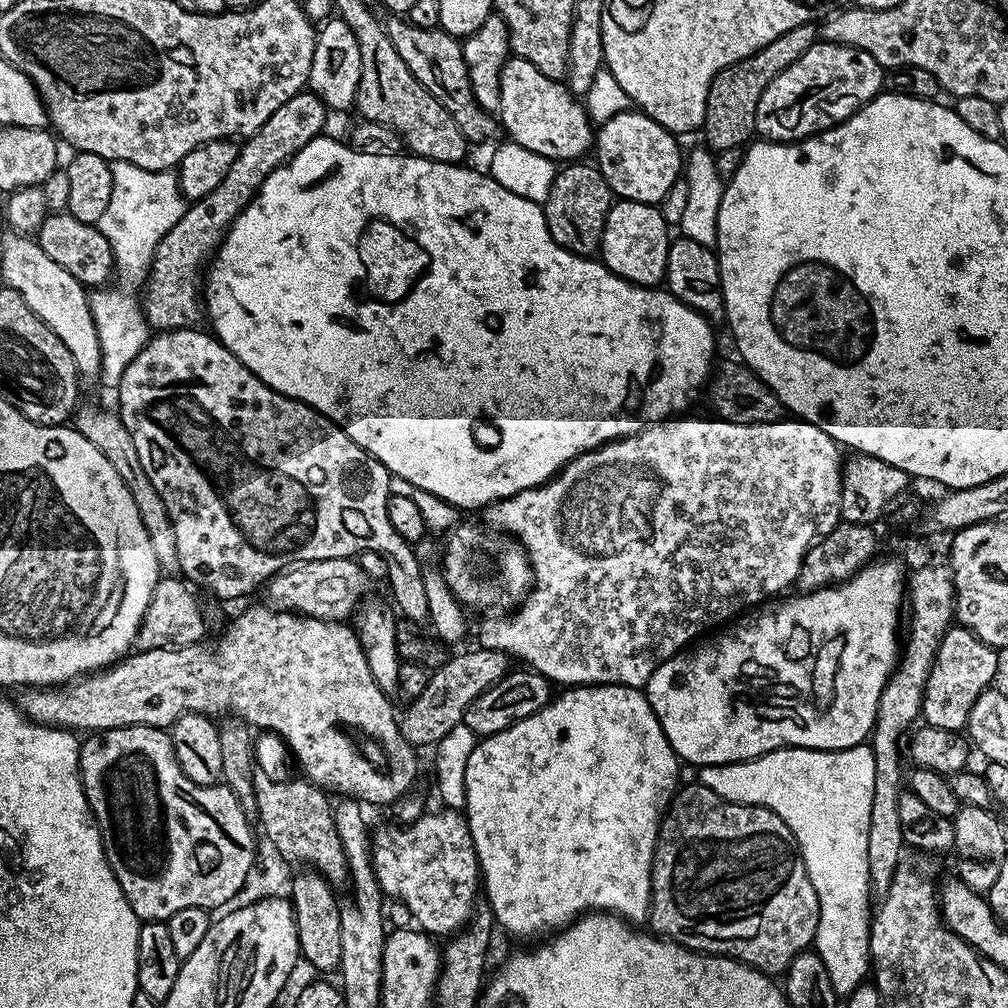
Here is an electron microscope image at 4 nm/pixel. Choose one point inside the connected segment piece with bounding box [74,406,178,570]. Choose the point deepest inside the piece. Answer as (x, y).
(104, 429)

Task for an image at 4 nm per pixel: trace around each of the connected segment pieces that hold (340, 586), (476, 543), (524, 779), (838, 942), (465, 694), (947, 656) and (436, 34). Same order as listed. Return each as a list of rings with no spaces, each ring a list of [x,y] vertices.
[[[326,558],[286,568],[277,576],[273,576],[266,585],[267,603],[285,612],[313,616],[319,620],[344,622],[357,611],[358,605],[365,599],[363,596],[368,592],[368,584],[370,585],[370,577],[359,567],[355,559]]]
[[[464,522],[457,523],[456,527],[451,532],[447,533],[446,539],[448,540],[444,544],[444,564],[442,563],[442,571],[444,574],[445,582],[448,584],[450,590],[457,597],[457,599],[469,609],[472,608],[492,608],[488,610],[496,610],[499,604],[508,604],[511,600],[515,602],[523,601],[524,597],[528,595],[530,589],[534,584],[534,577],[532,574],[532,564],[528,561],[528,554],[520,547],[519,543],[511,535],[495,530],[489,530],[487,527],[476,524],[464,524]]]
[[[589,684],[572,686],[561,692],[564,693],[561,696],[560,693],[553,695],[548,704],[542,706],[542,710],[530,714],[530,718],[522,718],[514,722],[514,726],[498,734],[483,737],[474,746],[470,762],[466,762],[464,808],[470,834],[473,836],[474,850],[477,852],[482,892],[492,908],[495,923],[499,927],[501,924],[512,936],[544,938],[557,930],[567,928],[577,918],[589,912],[610,912],[629,922],[647,921],[648,907],[652,905],[652,859],[660,833],[660,821],[668,811],[668,805],[681,783],[681,761],[670,746],[647,695],[641,689],[625,684]]]
[[[867,743],[855,744],[852,748],[838,748],[835,750],[821,750],[818,748],[779,748],[773,752],[767,752],[764,756],[756,756],[752,760],[739,760],[737,764],[706,764],[699,769],[699,783],[705,784],[714,794],[718,794],[724,800],[732,800],[735,804],[751,804],[758,808],[769,808],[790,830],[796,839],[796,845],[800,848],[800,856],[808,871],[810,882],[818,894],[818,906],[820,917],[816,927],[814,951],[826,962],[826,971],[830,974],[830,982],[834,985],[837,997],[847,998],[852,995],[855,988],[865,983],[870,976],[870,957],[868,954],[868,934],[870,931],[870,908],[868,912],[868,900],[872,896],[870,865],[867,861],[867,835],[870,834],[870,806],[874,802],[874,778],[876,777],[876,763],[871,747]]]
[[[474,648],[458,655],[451,655],[442,667],[435,669],[430,675],[426,689],[418,696],[416,700],[411,701],[407,707],[406,714],[401,715],[400,733],[410,742],[413,747],[422,748],[422,746],[434,746],[442,740],[454,728],[454,726],[463,723],[466,710],[472,705],[478,697],[490,686],[496,684],[502,677],[508,675],[512,670],[512,658],[508,653],[494,651],[489,648]]]
[[[949,627],[938,646],[930,674],[926,678],[920,707],[923,723],[938,730],[960,732],[967,729],[971,707],[995,678],[995,666],[998,665],[996,654],[997,649],[982,642],[968,628]]]
[[[392,14],[387,17],[386,27],[390,42],[394,42],[394,50],[406,62],[406,67],[426,91],[436,99],[454,118],[458,130],[465,140],[475,142],[484,140],[498,132],[498,120],[493,113],[483,112],[474,98],[474,90],[470,86],[470,74],[464,61],[464,50],[461,41],[443,28],[422,28],[414,26],[407,18]]]

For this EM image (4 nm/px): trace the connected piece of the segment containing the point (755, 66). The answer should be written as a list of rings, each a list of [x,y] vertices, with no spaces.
[[[815,23],[794,26],[794,30],[779,33],[762,50],[734,62],[724,68],[714,77],[708,87],[706,110],[702,133],[708,141],[707,147],[713,153],[721,152],[727,148],[739,148],[747,145],[756,132],[756,115],[758,114],[758,98],[762,98],[762,90],[786,66],[790,66],[799,56],[806,54],[806,50],[818,43],[818,28]]]

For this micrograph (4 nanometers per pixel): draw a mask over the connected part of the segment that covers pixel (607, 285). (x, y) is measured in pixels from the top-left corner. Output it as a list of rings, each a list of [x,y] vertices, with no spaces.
[[[328,134],[316,136],[310,142],[306,142],[306,146],[302,146],[299,154],[274,169],[266,178],[266,182],[262,182],[262,186],[256,191],[251,202],[237,214],[232,227],[225,232],[219,248],[211,257],[210,267],[206,272],[206,283],[202,288],[202,308],[207,319],[208,316],[212,319],[213,329],[211,328],[211,331],[216,339],[226,346],[226,350],[230,350],[236,355],[238,362],[242,362],[242,366],[249,368],[259,380],[266,382],[266,386],[270,386],[276,392],[302,402],[313,408],[315,412],[320,412],[326,418],[330,418],[351,440],[358,442],[358,446],[362,446],[362,450],[366,450],[375,460],[382,462],[382,466],[386,466],[392,476],[401,476],[406,482],[442,498],[448,504],[453,504],[457,510],[464,510],[464,508],[483,510],[494,500],[505,500],[522,490],[538,488],[541,484],[548,483],[572,459],[581,456],[583,452],[588,452],[591,448],[600,448],[604,444],[609,444],[611,440],[621,440],[623,436],[633,436],[635,432],[641,432],[649,424],[659,424],[662,420],[683,413],[680,411],[687,406],[688,396],[694,395],[700,387],[700,391],[705,387],[706,381],[713,371],[712,351],[716,348],[712,328],[708,325],[711,324],[709,317],[688,308],[678,297],[667,290],[656,292],[660,290],[652,286],[629,284],[621,276],[615,276],[599,259],[585,258],[570,250],[560,248],[558,242],[554,242],[554,238],[546,226],[543,207],[518,194],[510,194],[510,190],[506,190],[506,186],[499,184],[491,174],[484,173],[483,176],[482,173],[475,172],[472,168],[464,168],[463,163],[434,162],[426,159],[425,156],[362,154],[358,150],[354,150],[351,144],[343,139],[340,140],[331,140]]]

